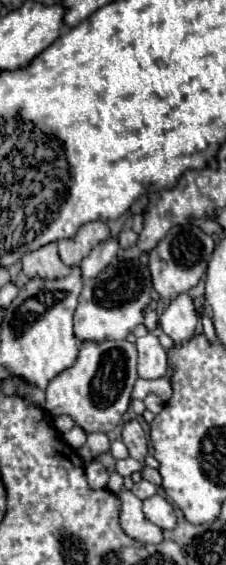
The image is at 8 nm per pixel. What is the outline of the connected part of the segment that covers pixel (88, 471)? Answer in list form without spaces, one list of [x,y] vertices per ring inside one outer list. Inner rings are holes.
[[[99,462],[87,464],[85,466],[85,476],[87,476],[87,482],[89,482],[91,490],[103,490],[103,488],[107,488],[109,472]]]

